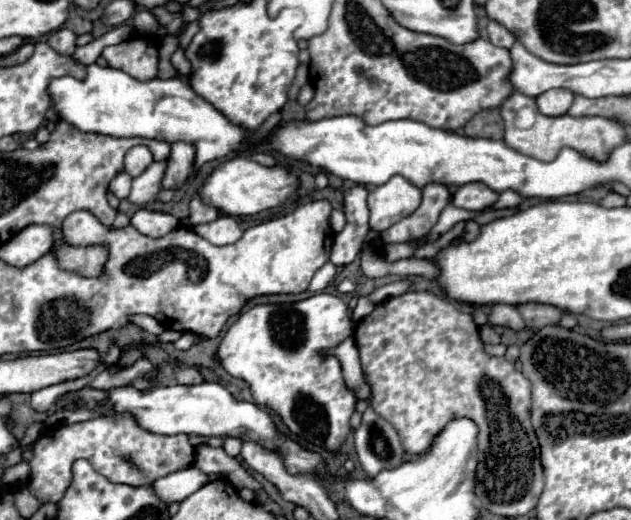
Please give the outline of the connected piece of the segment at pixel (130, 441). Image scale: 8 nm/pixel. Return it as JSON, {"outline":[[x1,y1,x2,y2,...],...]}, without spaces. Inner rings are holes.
{"outline":[[118,415,118,417,102,417,102,419,90,419,74,425,62,425,54,429,52,433,42,435,34,445,34,457,30,461,30,493,40,499,40,503,58,503,68,485,72,483,72,463,76,459,88,459,98,473,108,477,112,483,128,483,128,485,150,485,160,477,166,477,178,469,186,469,194,463,194,447,188,443,186,435,154,435,138,427,132,415],[132,457,134,463,128,463,126,459]]}

